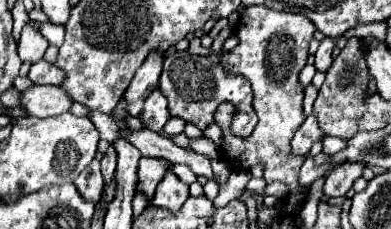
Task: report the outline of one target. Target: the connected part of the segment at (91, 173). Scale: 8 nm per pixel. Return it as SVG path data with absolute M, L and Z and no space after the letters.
M93 159L81 173L79 177L73 181L75 187L79 189L79 193L89 199L89 201L99 201L99 195L103 191L103 175L99 169L99 161Z

